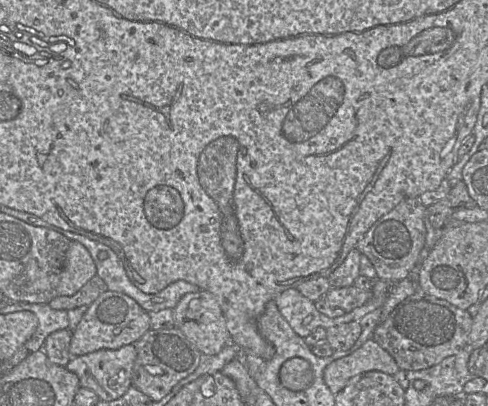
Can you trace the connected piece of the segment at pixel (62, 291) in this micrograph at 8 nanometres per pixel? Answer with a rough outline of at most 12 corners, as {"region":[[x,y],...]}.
{"region":[[71,241],[56,296],[71,296],[97,273],[89,251]]}

